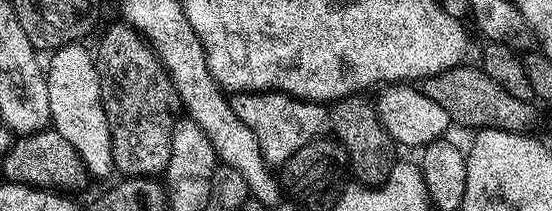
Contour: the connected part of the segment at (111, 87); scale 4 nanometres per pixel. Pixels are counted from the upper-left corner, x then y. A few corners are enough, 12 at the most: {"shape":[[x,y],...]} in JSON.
{"shape":[[117,21],[94,47],[112,166],[168,168],[180,98]]}

